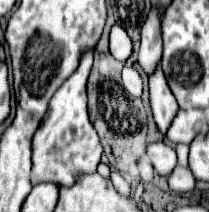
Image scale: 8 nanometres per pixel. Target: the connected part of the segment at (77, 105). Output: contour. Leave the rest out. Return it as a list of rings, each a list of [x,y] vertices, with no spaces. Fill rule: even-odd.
[[[95,47],[83,49],[77,71],[57,89],[45,119],[33,137],[33,183],[53,181],[61,187],[71,187],[81,175],[95,173],[97,165],[101,163],[103,147],[87,117],[87,77],[93,65],[93,53]]]

